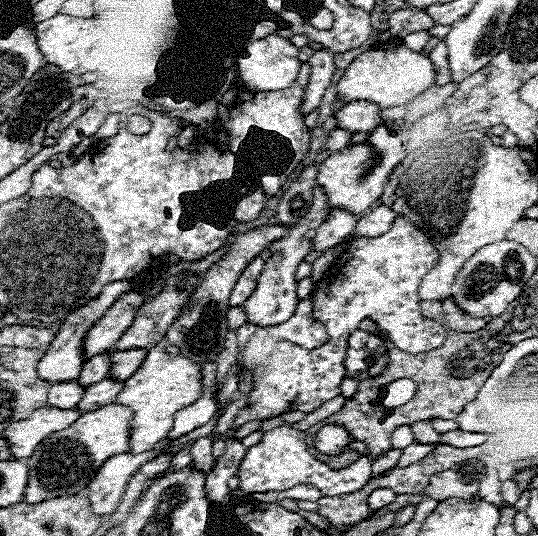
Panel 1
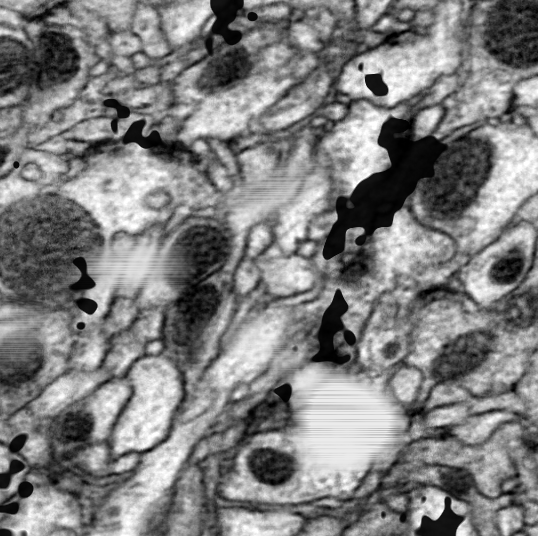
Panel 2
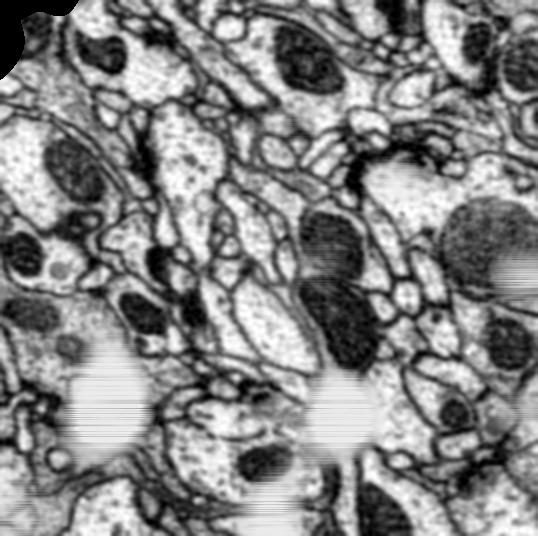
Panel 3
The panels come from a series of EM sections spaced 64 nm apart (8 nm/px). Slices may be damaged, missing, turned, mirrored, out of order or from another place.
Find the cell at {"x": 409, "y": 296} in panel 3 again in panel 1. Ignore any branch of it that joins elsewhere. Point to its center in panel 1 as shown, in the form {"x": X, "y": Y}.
{"x": 96, "y": 370}

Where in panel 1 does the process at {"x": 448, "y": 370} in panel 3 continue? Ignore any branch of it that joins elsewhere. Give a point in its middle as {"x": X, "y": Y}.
{"x": 24, "y": 435}

